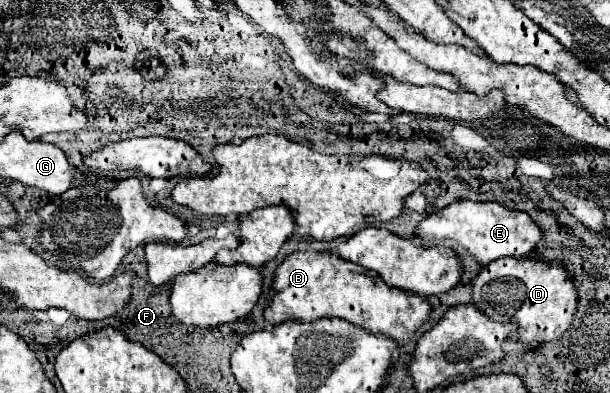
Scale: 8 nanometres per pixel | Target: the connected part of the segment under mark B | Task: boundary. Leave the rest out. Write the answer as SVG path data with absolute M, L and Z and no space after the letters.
M296 251L288 255L274 271L272 295L264 309L264 319L270 325L280 325L284 321L312 323L324 317L338 317L368 333L384 335L398 343L406 343L428 315L430 305L424 297L392 289L378 273L344 261L328 251Z

